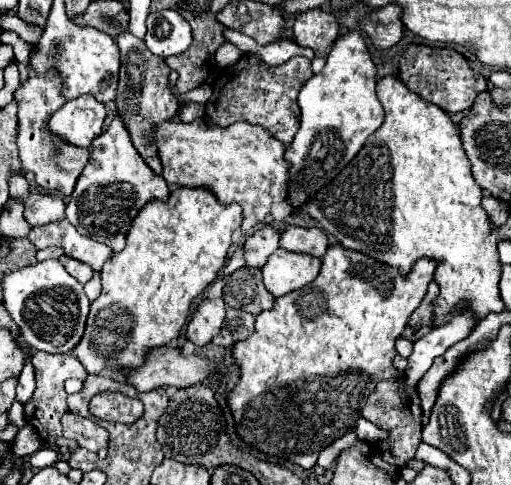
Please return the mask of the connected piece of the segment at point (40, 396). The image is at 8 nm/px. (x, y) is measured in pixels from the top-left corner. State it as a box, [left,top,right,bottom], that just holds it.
[25,352,87,446]

